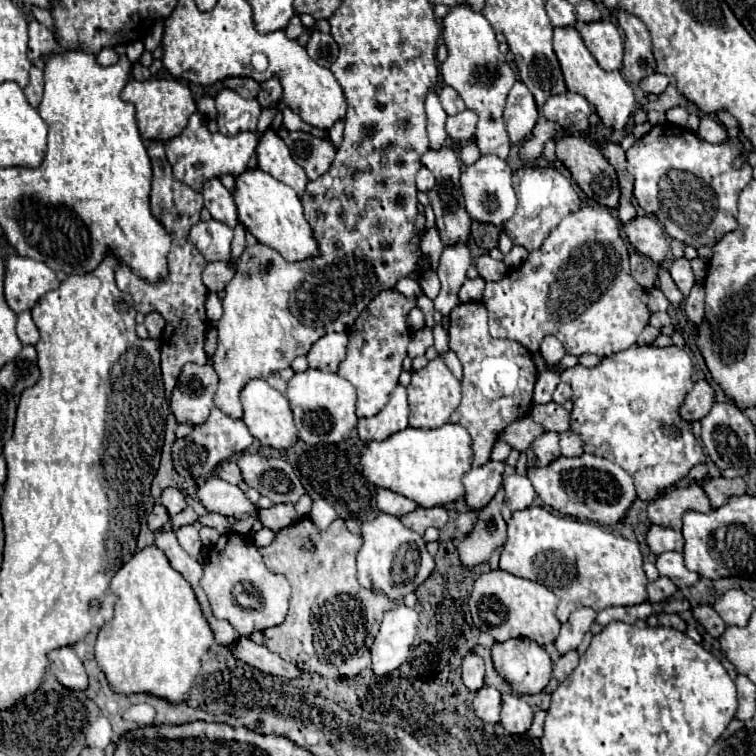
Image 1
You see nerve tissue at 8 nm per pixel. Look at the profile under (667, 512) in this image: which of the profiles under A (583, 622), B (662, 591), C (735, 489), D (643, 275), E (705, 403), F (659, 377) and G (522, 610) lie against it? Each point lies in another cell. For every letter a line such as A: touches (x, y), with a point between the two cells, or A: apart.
A: apart
B: apart
C: touches (706, 495)
D: apart
E: apart
F: touches (663, 492)
G: apart

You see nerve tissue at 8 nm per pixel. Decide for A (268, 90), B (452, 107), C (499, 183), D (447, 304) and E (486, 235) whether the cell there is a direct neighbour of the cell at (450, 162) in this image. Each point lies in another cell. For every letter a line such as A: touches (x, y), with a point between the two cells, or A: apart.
A: apart
B: apart
C: touches (462, 196)
D: touches (456, 242)
E: touches (469, 230)

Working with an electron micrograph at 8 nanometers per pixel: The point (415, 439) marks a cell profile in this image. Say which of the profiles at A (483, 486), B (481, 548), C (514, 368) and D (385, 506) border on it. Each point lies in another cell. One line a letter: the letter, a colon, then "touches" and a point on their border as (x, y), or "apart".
A: touches (462, 482)
B: apart
C: touches (468, 435)
D: touches (398, 493)

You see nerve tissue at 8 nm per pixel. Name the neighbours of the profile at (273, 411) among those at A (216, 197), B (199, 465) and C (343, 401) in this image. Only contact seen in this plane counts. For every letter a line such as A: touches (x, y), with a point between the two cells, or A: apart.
A: apart
B: touches (248, 429)
C: touches (292, 414)

